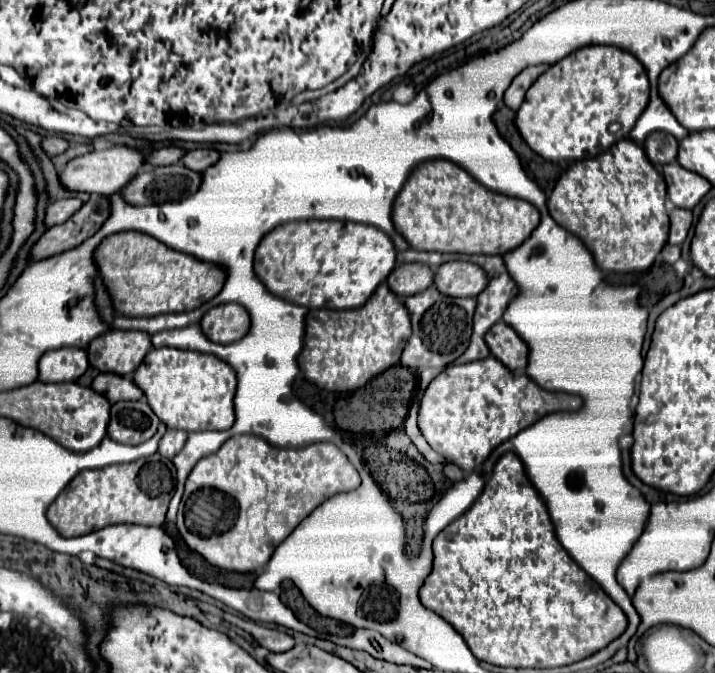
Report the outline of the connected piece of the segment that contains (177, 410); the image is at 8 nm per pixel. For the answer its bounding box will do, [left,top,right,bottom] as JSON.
[132,347,234,431]

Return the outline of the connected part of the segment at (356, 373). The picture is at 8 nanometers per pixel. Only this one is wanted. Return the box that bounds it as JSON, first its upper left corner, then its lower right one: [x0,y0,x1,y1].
[298,283,410,393]

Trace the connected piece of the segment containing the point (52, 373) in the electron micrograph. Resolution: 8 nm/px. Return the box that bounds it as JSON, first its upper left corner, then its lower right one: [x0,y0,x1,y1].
[38,347,88,383]

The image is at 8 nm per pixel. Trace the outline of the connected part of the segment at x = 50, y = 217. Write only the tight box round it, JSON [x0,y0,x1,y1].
[44,199,82,227]

